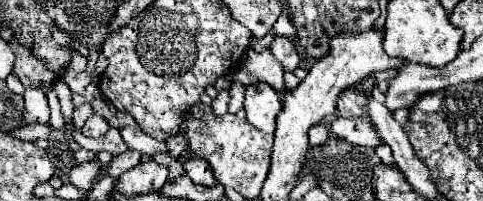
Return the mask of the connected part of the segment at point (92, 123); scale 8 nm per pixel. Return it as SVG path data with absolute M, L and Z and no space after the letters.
M89 117L83 125L83 135L85 137L93 137L93 139L99 139L105 135L105 131L109 129L107 121L101 119L101 117Z

